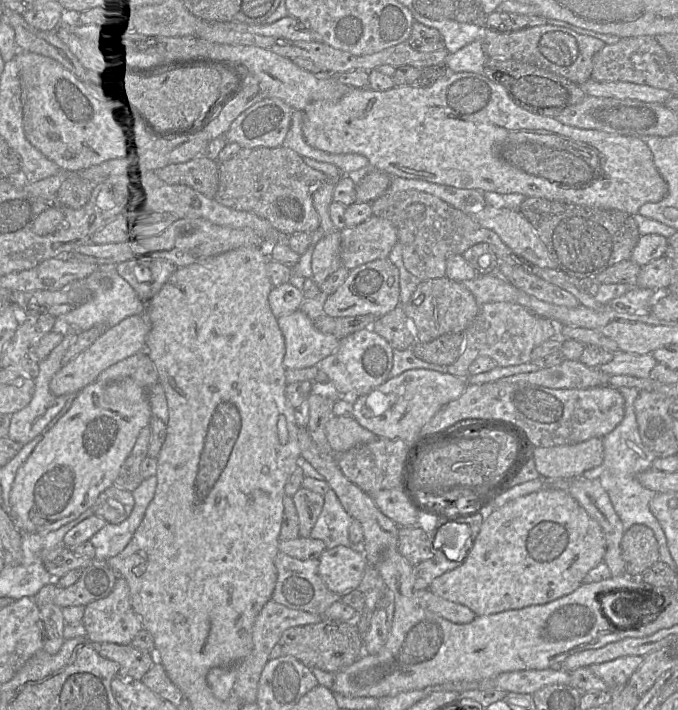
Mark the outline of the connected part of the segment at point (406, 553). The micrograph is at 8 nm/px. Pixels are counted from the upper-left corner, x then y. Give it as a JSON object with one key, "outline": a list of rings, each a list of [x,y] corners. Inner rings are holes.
{"outline":[[[418,525],[399,527],[398,551],[413,566],[433,557],[430,539]]]}

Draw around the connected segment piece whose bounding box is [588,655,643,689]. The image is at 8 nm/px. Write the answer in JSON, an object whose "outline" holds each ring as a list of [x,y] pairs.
{"outline":[[[623,656],[612,661],[592,664],[589,670],[603,680],[609,689],[627,684],[632,674],[643,662],[641,656]]]}

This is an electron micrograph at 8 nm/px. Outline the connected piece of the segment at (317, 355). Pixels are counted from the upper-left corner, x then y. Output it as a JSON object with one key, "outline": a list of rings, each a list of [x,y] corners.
{"outline":[[[301,310],[280,316],[277,322],[284,337],[285,369],[316,366],[339,346],[338,338],[318,331],[313,320]]]}

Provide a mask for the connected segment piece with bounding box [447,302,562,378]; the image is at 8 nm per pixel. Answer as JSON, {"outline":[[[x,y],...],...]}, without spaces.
{"outline":[[[508,302],[481,305],[479,312],[464,332],[464,345],[459,358],[447,367],[448,373],[459,378],[468,377],[469,366],[479,356],[488,356],[497,366],[507,367],[531,361],[535,347],[558,336],[561,324],[536,316],[525,307]]]}

